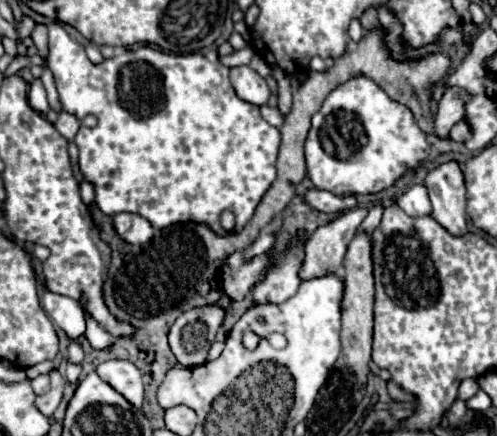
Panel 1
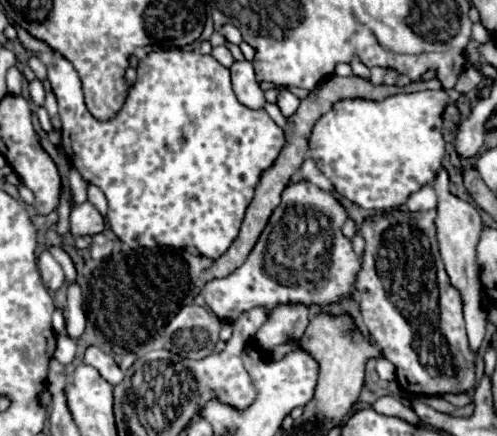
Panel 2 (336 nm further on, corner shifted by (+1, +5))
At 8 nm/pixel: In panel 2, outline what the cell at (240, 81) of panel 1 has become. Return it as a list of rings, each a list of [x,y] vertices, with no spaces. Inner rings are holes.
[[[237,61],[231,65],[231,81],[233,81],[233,91],[237,95],[237,99],[249,107],[249,109],[263,109],[265,95],[259,87],[259,83],[255,81],[255,73],[253,73],[253,65],[251,61]]]

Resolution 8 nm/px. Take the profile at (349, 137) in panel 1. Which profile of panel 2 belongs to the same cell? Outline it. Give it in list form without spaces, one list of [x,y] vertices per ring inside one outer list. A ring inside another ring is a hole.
[[[445,89],[419,91],[419,93],[409,93],[409,95],[393,95],[393,97],[387,97],[383,101],[371,101],[371,99],[343,99],[343,101],[337,101],[313,127],[313,133],[309,137],[309,159],[313,159],[317,169],[333,183],[333,189],[339,195],[343,195],[345,199],[349,199],[351,203],[355,203],[363,209],[381,209],[381,211],[401,207],[411,193],[415,193],[417,189],[421,189],[423,185],[433,181],[437,171],[441,169],[441,161],[443,161],[443,155],[445,155],[445,141],[443,141],[443,135],[441,135],[441,127],[443,127],[443,111],[445,111],[447,105],[449,105],[449,95],[447,95]]]

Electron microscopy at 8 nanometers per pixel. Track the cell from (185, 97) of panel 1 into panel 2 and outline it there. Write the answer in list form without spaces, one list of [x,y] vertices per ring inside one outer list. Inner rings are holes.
[[[183,49],[151,51],[137,65],[137,79],[129,87],[123,107],[111,119],[107,119],[107,121],[99,121],[99,119],[95,119],[89,113],[89,109],[85,105],[85,99],[83,99],[83,85],[81,85],[79,73],[75,71],[73,63],[67,61],[61,53],[53,53],[53,59],[47,63],[47,77],[51,81],[53,93],[55,93],[57,103],[59,103],[59,115],[61,115],[61,121],[63,121],[63,127],[61,127],[63,149],[65,149],[67,157],[71,159],[71,165],[79,169],[83,179],[87,183],[97,185],[105,193],[107,203],[109,203],[107,221],[109,221],[113,233],[123,243],[127,243],[133,249],[137,249],[137,247],[155,247],[155,245],[169,245],[169,247],[181,247],[181,249],[191,247],[197,253],[201,253],[205,257],[211,257],[211,259],[221,257],[229,249],[229,245],[235,241],[235,237],[239,233],[239,227],[241,227],[243,217],[245,217],[245,209],[249,207],[249,203],[253,199],[255,185],[257,185],[261,173],[267,167],[273,165],[273,161],[277,159],[279,151],[283,149],[285,135],[283,135],[283,129],[277,127],[277,123],[263,109],[249,109],[249,107],[245,107],[245,105],[241,105],[237,101],[237,97],[235,97],[235,93],[231,89],[231,79],[229,79],[229,69],[227,67],[223,67],[215,57],[203,55],[199,51],[183,51]]]

